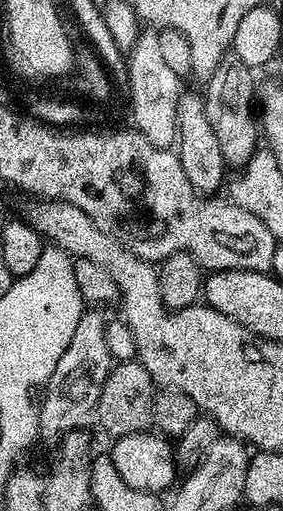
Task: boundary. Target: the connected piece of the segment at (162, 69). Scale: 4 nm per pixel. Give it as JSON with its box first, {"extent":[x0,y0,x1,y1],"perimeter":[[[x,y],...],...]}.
{"extent":[128,28,184,149],"perimeter":[[[150,28],[143,29],[142,35],[136,40],[133,50],[128,55],[128,61],[130,61],[130,114],[135,122],[133,125],[137,133],[145,136],[154,147],[169,149],[178,133],[178,100],[184,93],[183,79],[176,72],[172,72],[172,68],[168,68],[160,53],[157,33]]]}

